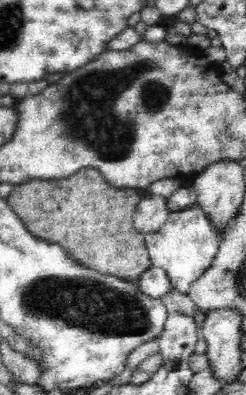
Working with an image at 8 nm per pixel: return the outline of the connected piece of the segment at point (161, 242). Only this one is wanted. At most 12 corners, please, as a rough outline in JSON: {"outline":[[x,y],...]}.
{"outline":[[196,203],[146,234],[177,293],[210,269],[220,233]]}

